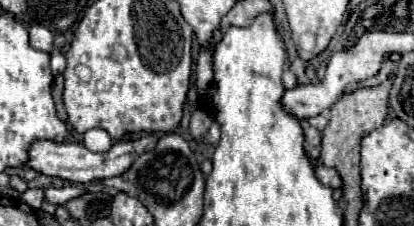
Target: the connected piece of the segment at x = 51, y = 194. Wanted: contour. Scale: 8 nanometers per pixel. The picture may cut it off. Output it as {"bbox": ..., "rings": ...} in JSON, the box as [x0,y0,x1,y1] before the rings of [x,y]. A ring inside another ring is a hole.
{"bbox":[45,186,83,206],"rings":[[[63,186],[63,188],[47,188],[45,190],[45,200],[55,204],[55,206],[61,206],[65,202],[69,202],[71,198],[77,198],[83,194],[83,188],[79,186]]]}

